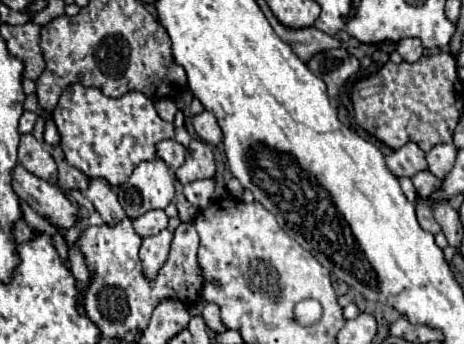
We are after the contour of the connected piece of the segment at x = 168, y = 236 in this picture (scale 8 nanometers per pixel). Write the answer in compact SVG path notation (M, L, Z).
M163 229L159 235L143 239L139 249L139 259L143 265L143 275L147 279L155 279L159 269L165 265L171 239L173 239L173 233L169 233L167 229Z

